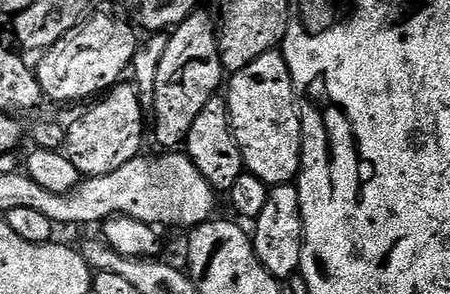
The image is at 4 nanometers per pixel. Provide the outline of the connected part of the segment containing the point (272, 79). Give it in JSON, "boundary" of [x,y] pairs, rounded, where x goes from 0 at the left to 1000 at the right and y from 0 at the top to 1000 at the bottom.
{"boundary":[[[624,177],[578,187],[509,276],[498,340],[544,585],[602,636],[647,626],[671,571],[671,401],[662,395],[653,286]]]}

